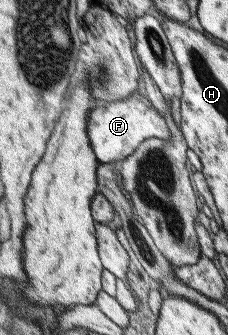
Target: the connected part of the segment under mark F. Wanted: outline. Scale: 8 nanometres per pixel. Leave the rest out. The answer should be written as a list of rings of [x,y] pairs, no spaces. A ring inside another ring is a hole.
[[[142,90],[135,91],[126,100],[96,107],[91,112],[88,133],[91,138],[92,149],[102,164],[124,161],[131,157],[147,139],[170,139],[172,137],[167,120],[152,107],[150,99]]]

